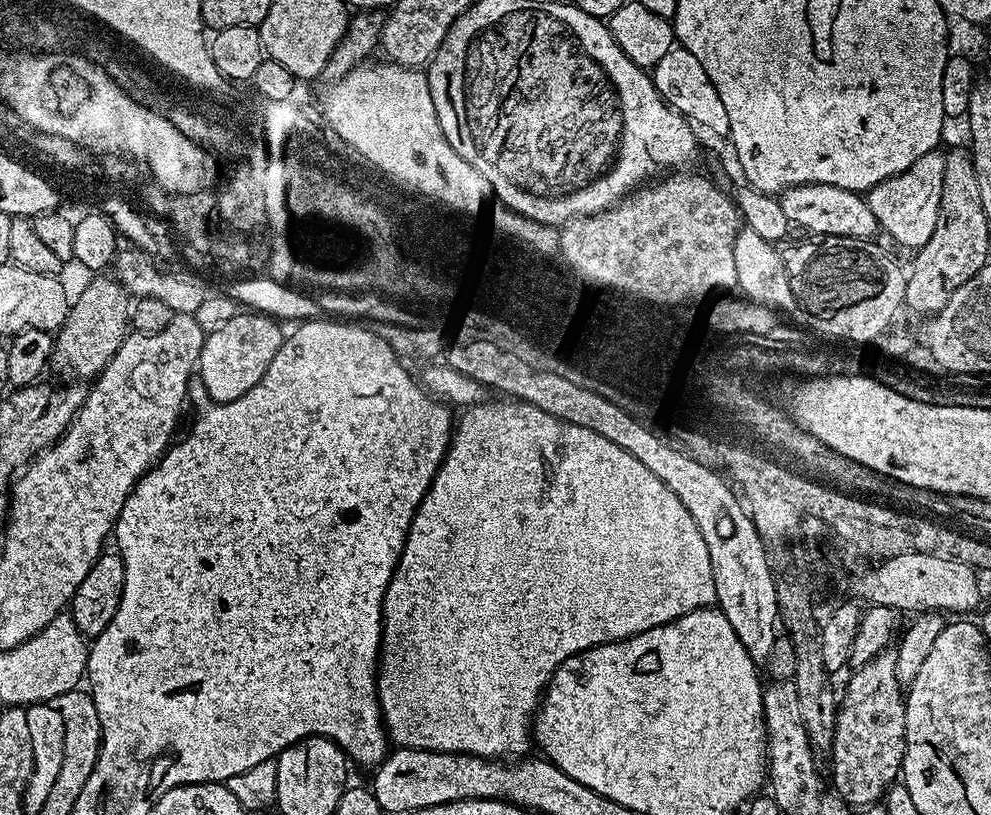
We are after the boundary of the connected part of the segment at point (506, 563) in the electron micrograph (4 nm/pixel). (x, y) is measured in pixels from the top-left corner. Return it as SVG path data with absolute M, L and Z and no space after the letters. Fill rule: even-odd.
M485 402L469 407L464 417L459 417L455 425L452 439L448 446L448 453L444 456L444 462L436 472L432 480L432 487L424 495L424 500L418 506L416 516L408 531L408 537L404 548L400 552L400 561L394 570L394 574L388 583L388 589L384 595L384 634L380 638L380 662L376 678L376 690L380 693L380 714L384 718L384 727L388 733L388 739L393 745L402 748L429 748L431 752L468 752L472 756L487 756L489 758L520 758L530 748L530 729L534 723L534 717L538 711L538 705L542 700L542 693L548 687L548 682L556 672L556 667L566 658L577 656L585 652L587 648L597 648L600 644L613 644L615 640L628 640L639 632L654 630L654 626L669 624L677 620L679 616L690 614L699 608L706 608L716 604L716 591L714 590L714 574L710 566L710 554L706 550L706 542L686 506L678 502L675 494L661 482L634 454L622 450L622 446L614 446L610 438L602 438L602 434L594 434L594 430L586 430L582 426L574 426L565 420L554 418L546 414L546 410L538 410L538 406L523 402L504 402L508 404L492 404Z

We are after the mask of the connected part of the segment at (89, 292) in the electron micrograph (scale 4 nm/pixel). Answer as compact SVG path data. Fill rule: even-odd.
M98 274L92 278L88 286L79 294L77 300L69 307L63 326L57 331L53 341L51 371L64 377L68 382L82 382L86 378L93 379L103 372L114 354L121 348L122 342L131 327L132 298L126 287L108 274Z

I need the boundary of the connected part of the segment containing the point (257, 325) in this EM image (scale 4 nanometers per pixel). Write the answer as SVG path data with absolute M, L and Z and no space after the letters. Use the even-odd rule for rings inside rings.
M251 310L240 311L204 337L198 379L209 401L218 404L234 402L234 398L242 398L246 390L258 386L262 374L266 374L270 362L274 362L274 354L278 354L286 339L285 329L280 329L281 325L271 316Z

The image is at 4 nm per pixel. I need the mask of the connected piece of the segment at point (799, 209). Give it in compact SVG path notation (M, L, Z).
M799 184L779 193L782 214L786 214L789 225L813 232L813 237L849 236L859 240L872 240L878 225L867 199L861 193L842 190L842 186L829 184Z

